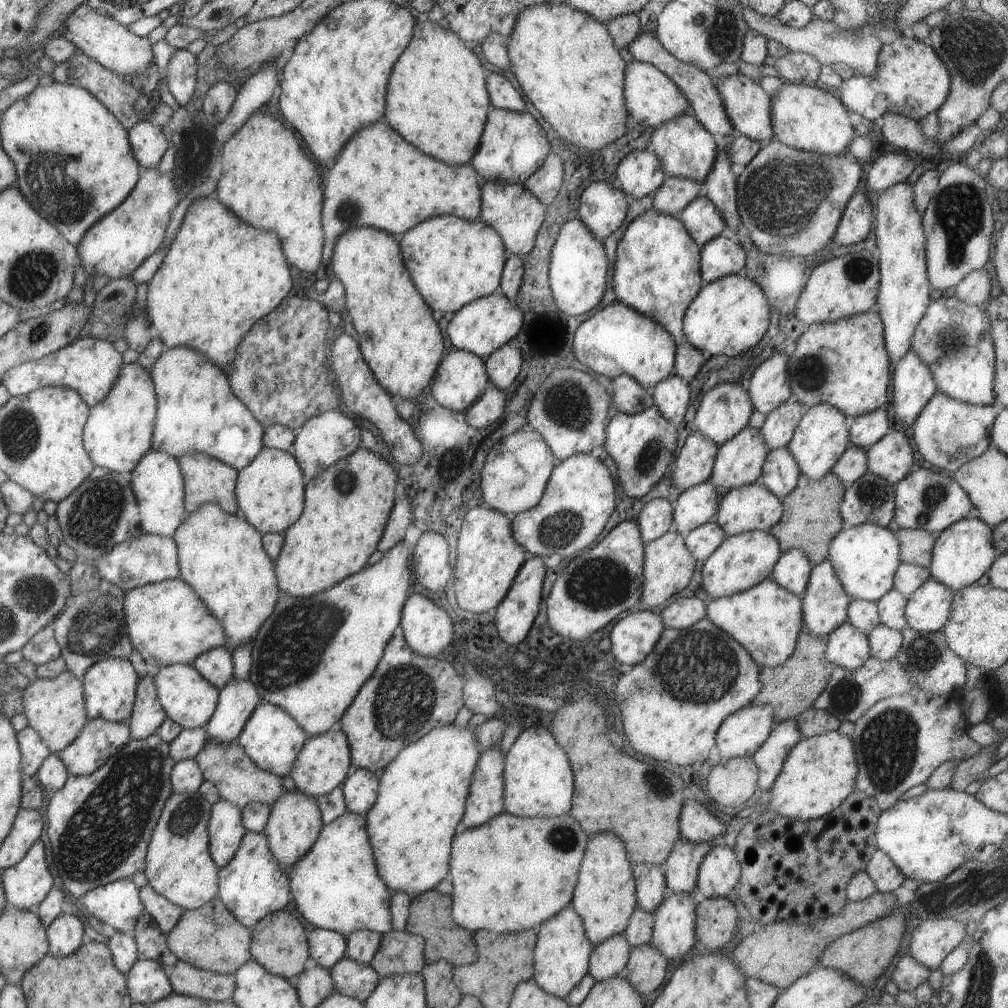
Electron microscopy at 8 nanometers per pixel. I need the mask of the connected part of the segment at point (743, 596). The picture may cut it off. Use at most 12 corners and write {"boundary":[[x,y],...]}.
{"boundary":[[770,577],[709,598],[706,617],[759,668],[804,628],[802,597]]}

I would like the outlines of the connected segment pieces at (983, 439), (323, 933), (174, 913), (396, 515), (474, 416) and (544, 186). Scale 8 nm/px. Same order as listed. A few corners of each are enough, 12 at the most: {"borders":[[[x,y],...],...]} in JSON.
{"borders":[[[936,391],[912,422],[915,448],[954,473],[987,450],[996,405]],[[314,928],[307,934],[308,953],[329,970],[346,956],[346,938]],[[149,885],[138,895],[157,926],[167,934],[183,909]],[[407,498],[395,502],[377,541],[384,553],[413,522]],[[489,384],[480,399],[464,411],[476,429],[503,414],[504,392]],[[550,153],[523,181],[541,204],[561,186],[563,162]]]}

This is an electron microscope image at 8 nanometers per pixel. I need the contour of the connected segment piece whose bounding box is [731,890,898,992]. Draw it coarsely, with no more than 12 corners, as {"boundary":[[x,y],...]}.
{"boundary":[[892,892],[849,901],[809,924],[774,920],[731,952],[780,992],[843,933],[889,914]]}

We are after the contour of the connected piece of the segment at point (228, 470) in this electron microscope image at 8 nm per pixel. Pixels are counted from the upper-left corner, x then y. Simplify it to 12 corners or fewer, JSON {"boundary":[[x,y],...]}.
{"boundary":[[208,454],[179,455],[185,514],[215,503],[238,514],[238,470]]}

